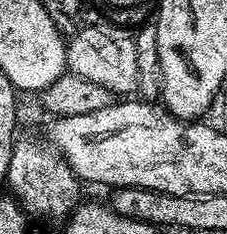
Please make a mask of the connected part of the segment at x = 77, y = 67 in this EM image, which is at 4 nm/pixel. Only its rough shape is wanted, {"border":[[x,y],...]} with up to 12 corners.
{"border":[[99,20],[66,43],[66,68],[115,96],[138,88],[127,27]]}

